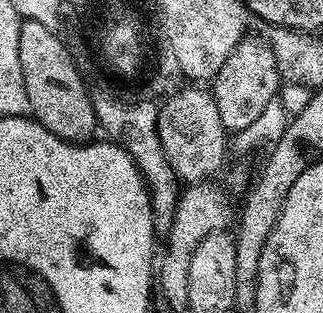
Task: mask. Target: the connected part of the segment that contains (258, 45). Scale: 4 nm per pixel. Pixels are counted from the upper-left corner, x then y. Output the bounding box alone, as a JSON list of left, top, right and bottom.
[212,35,280,135]

